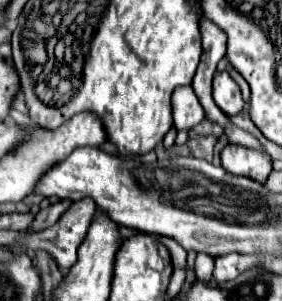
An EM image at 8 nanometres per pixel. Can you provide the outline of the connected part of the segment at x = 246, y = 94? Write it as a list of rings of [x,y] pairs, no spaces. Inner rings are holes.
[[[228,65],[227,68],[229,74],[231,77],[235,80],[235,82],[240,87],[243,100],[245,102],[245,108],[244,110],[248,110],[249,108],[249,100],[250,100],[250,87],[249,84],[246,82],[246,80],[230,65]]]

